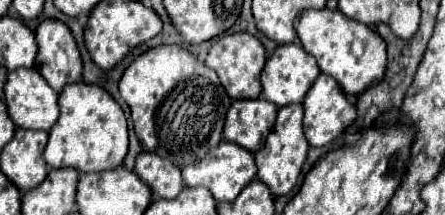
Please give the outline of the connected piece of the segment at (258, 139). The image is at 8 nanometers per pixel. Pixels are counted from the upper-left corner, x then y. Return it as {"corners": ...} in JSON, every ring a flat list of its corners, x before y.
{"corners":[[264,99,234,101,226,113,224,137,248,151,258,151,276,121,278,107]]}

